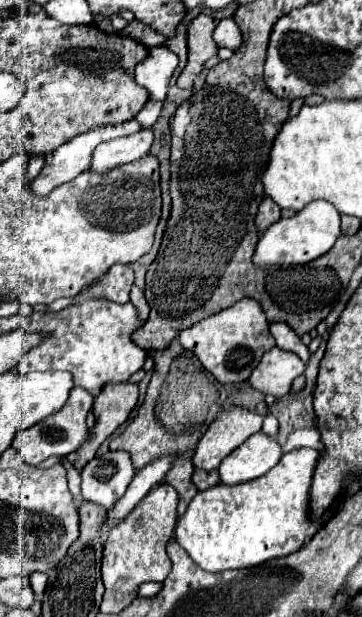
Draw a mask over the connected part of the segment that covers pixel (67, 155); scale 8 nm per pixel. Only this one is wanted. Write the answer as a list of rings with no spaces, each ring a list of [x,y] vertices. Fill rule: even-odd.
[[[128,120],[128,122],[120,122],[120,124],[112,124],[112,126],[98,126],[98,128],[94,128],[94,130],[88,130],[88,132],[84,132],[84,134],[78,134],[76,138],[72,138],[70,142],[62,144],[58,150],[54,150],[52,154],[44,156],[46,164],[44,164],[44,168],[40,170],[40,174],[34,178],[32,190],[34,190],[36,194],[48,194],[52,188],[56,188],[56,186],[60,186],[60,184],[64,184],[64,182],[74,180],[80,172],[84,172],[84,170],[90,166],[90,162],[92,162],[92,152],[94,152],[94,148],[96,148],[98,144],[108,142],[108,140],[118,138],[118,136],[130,136],[130,134],[134,134],[134,132],[138,132],[138,130],[140,130],[138,120]]]

